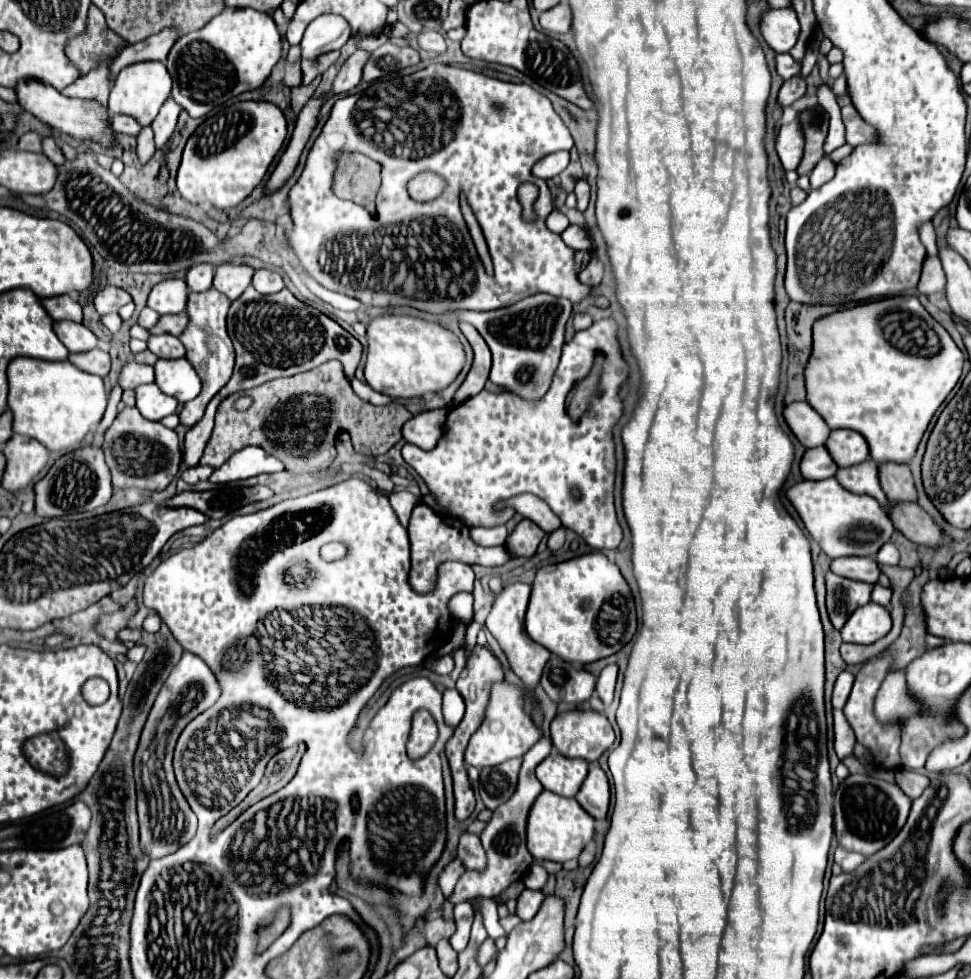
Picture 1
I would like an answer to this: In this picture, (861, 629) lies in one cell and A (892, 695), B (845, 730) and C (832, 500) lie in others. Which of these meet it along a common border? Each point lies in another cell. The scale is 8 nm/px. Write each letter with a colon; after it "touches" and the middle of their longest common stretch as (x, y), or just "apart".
A: apart
B: apart
C: apart

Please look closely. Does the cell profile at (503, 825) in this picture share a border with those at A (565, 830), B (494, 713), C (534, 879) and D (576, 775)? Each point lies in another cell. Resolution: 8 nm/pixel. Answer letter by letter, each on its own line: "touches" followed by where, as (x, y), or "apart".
A: touches (526, 824)
B: touches (533, 745)
C: touches (527, 871)
D: touches (536, 768)

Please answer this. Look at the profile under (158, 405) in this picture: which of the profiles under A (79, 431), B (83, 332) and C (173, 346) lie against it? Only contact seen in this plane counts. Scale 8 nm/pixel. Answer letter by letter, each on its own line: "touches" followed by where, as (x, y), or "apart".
A: apart
B: apart
C: apart

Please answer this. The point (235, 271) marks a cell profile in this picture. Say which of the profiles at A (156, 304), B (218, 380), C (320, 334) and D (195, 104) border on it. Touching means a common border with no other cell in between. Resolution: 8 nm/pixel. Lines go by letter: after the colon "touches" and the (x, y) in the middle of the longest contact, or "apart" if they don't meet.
A: apart
B: touches (222, 293)
C: touches (241, 293)
D: apart

